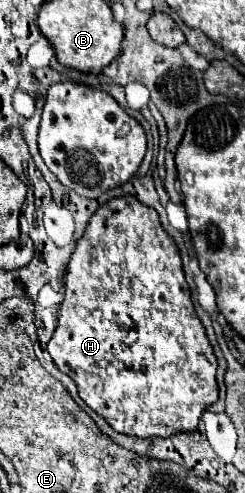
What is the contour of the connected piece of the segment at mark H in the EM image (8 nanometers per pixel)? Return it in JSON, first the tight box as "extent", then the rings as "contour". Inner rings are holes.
{"extent":[47,195,219,437],"contour":[[[131,195],[109,199],[103,207],[99,207],[93,213],[83,237],[77,241],[77,247],[69,259],[69,265],[67,265],[67,289],[65,289],[65,299],[61,303],[61,315],[57,319],[55,333],[53,333],[51,341],[47,343],[47,349],[49,349],[53,363],[75,381],[75,385],[79,389],[79,397],[95,413],[99,413],[115,431],[125,433],[125,435],[171,437],[173,433],[179,433],[179,431],[193,431],[201,419],[201,413],[211,403],[215,403],[217,395],[219,395],[217,381],[215,381],[217,357],[215,357],[211,343],[205,335],[205,327],[195,313],[195,307],[191,301],[191,291],[189,291],[189,285],[187,285],[183,269],[181,269],[179,249],[177,249],[175,241],[171,241],[171,237],[161,227],[161,221],[159,221],[159,215],[155,213],[155,209],[139,203],[137,197],[131,197]]]}

